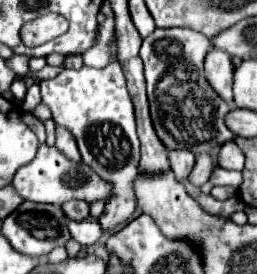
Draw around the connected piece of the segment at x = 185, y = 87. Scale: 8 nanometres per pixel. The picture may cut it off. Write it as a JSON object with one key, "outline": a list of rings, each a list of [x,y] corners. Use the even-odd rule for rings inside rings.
{"outline":[[[156,28],[144,38],[140,56],[144,60],[146,92],[150,102],[150,116],[154,130],[166,150],[190,150],[194,154],[210,152],[226,140],[234,140],[234,134],[226,128],[224,116],[230,104],[224,102],[204,78],[204,56],[212,48],[210,40],[190,28]],[[168,38],[180,44],[168,44]],[[174,48],[180,48],[174,52]]]}

